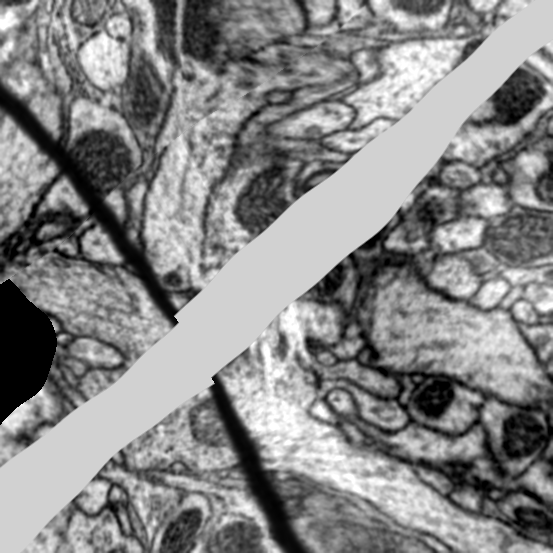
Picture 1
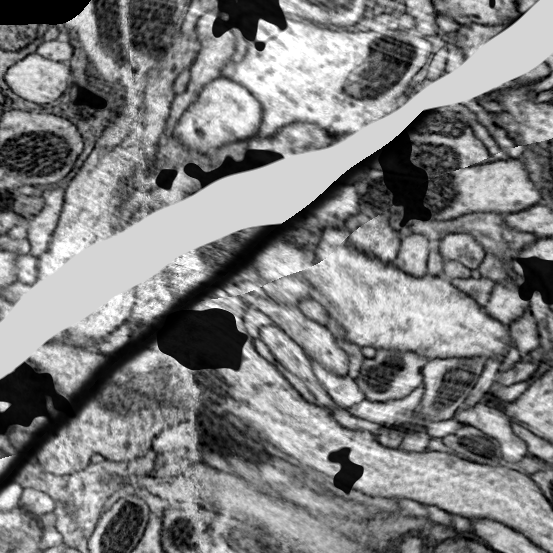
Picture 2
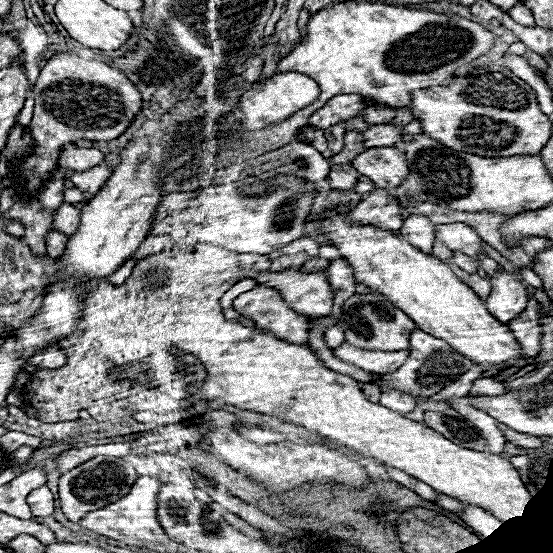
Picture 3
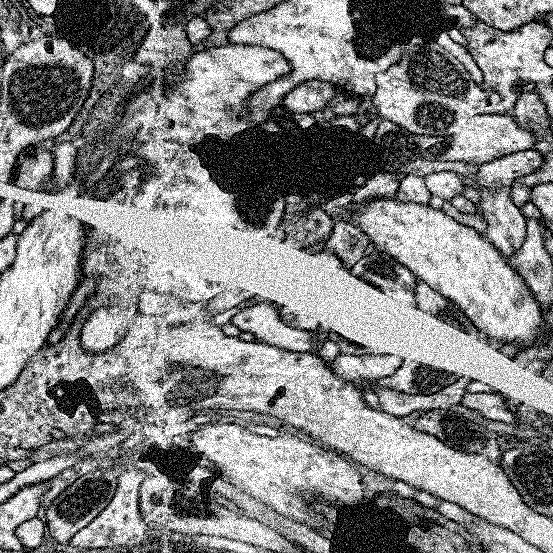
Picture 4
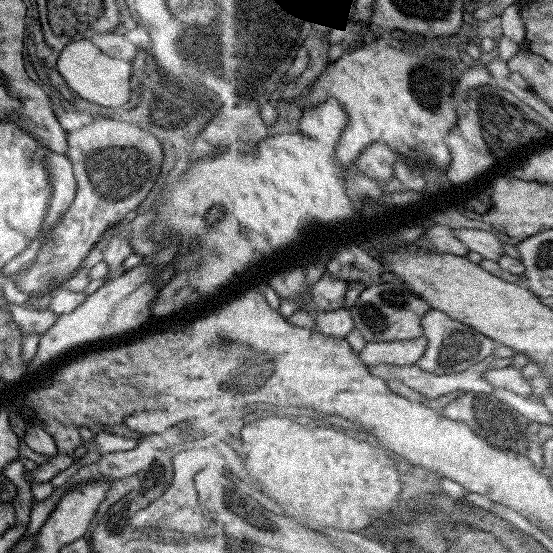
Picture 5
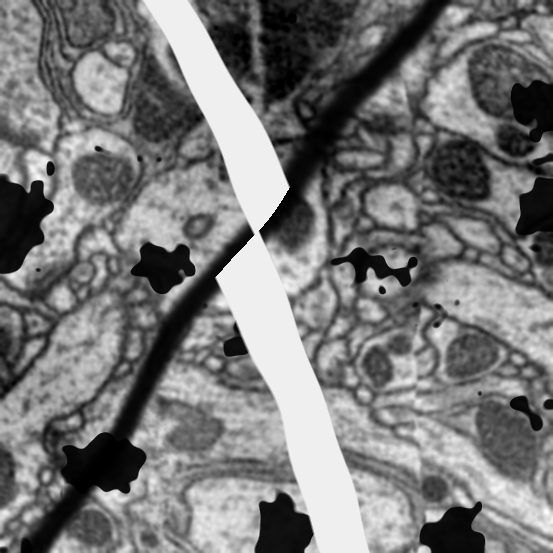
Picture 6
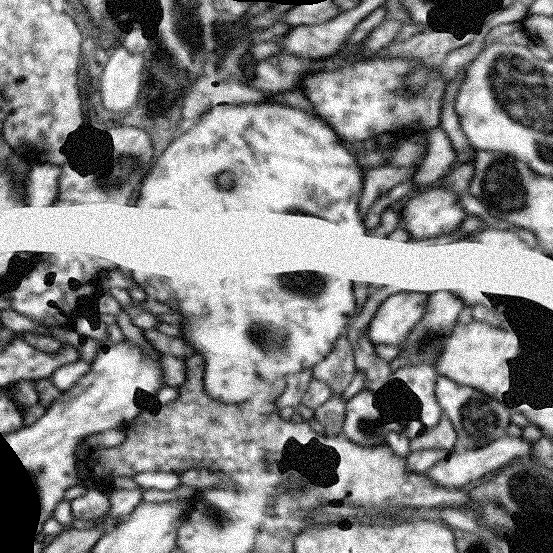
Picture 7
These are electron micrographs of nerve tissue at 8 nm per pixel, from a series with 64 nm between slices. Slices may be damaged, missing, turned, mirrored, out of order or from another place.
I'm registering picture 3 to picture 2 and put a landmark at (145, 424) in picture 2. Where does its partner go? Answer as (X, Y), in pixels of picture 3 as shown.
(134, 404)

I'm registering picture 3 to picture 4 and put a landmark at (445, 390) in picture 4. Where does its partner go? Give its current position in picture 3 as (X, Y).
(447, 391)

